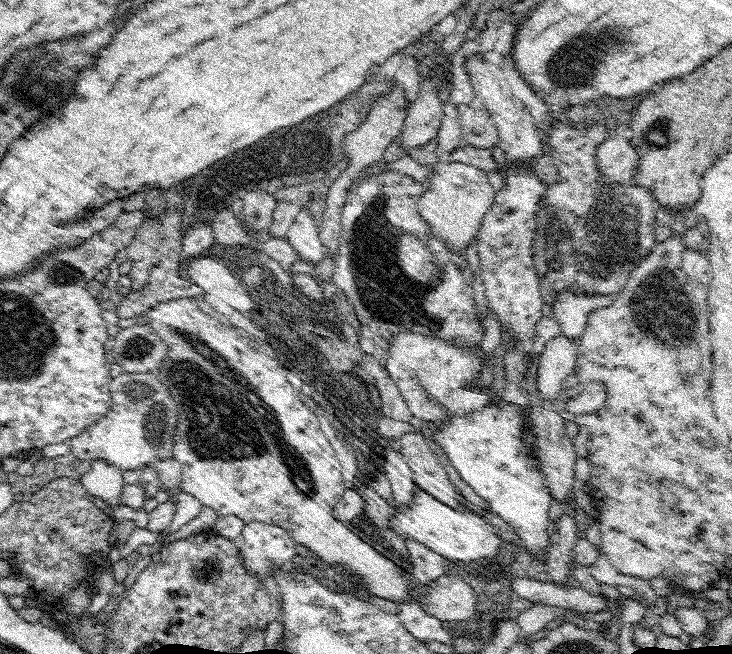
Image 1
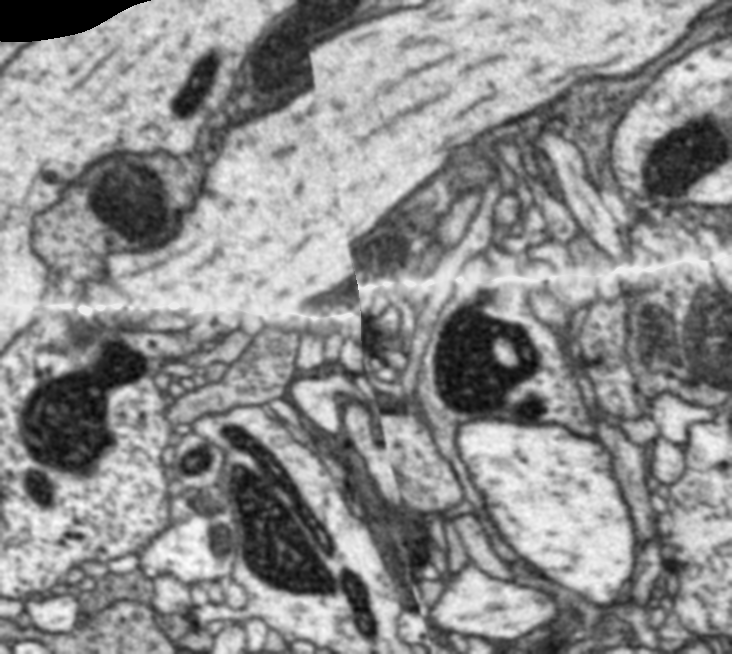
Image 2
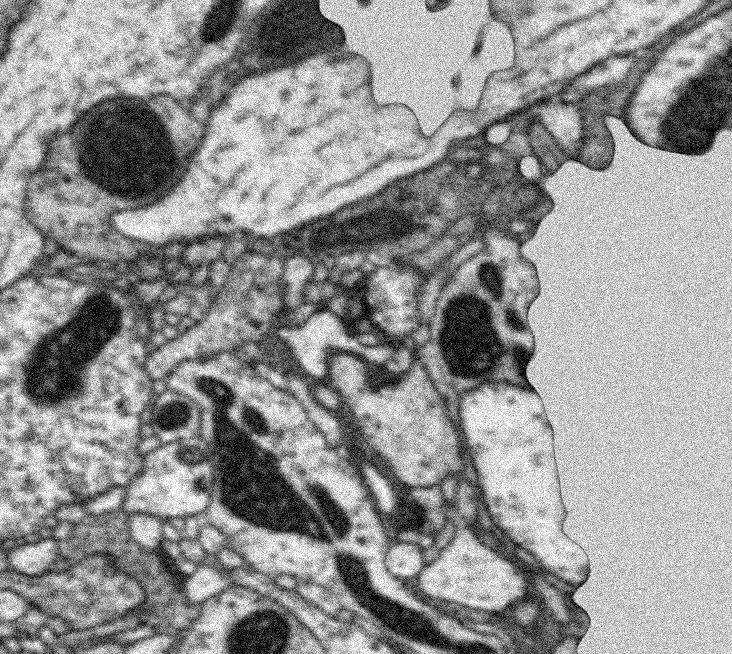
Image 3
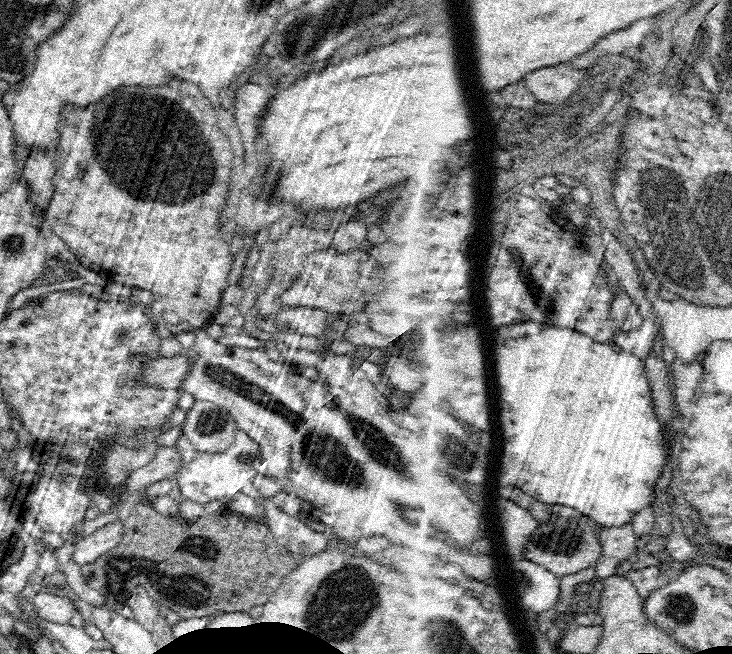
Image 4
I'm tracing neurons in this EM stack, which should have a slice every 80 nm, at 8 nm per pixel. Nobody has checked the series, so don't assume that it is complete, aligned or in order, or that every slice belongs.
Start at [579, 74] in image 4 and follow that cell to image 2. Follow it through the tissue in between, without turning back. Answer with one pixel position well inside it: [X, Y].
[567, 159]

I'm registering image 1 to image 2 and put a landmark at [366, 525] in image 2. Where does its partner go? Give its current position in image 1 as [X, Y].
[323, 410]

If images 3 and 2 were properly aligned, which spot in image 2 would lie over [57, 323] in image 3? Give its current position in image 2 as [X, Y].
[78, 376]

